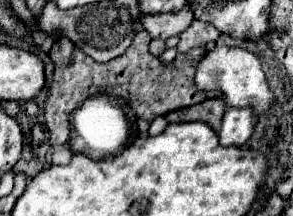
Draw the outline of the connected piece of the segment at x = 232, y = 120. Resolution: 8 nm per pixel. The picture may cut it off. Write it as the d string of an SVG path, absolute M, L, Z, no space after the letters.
M228 108L222 118L218 140L222 146L242 146L252 136L258 118L250 108Z

